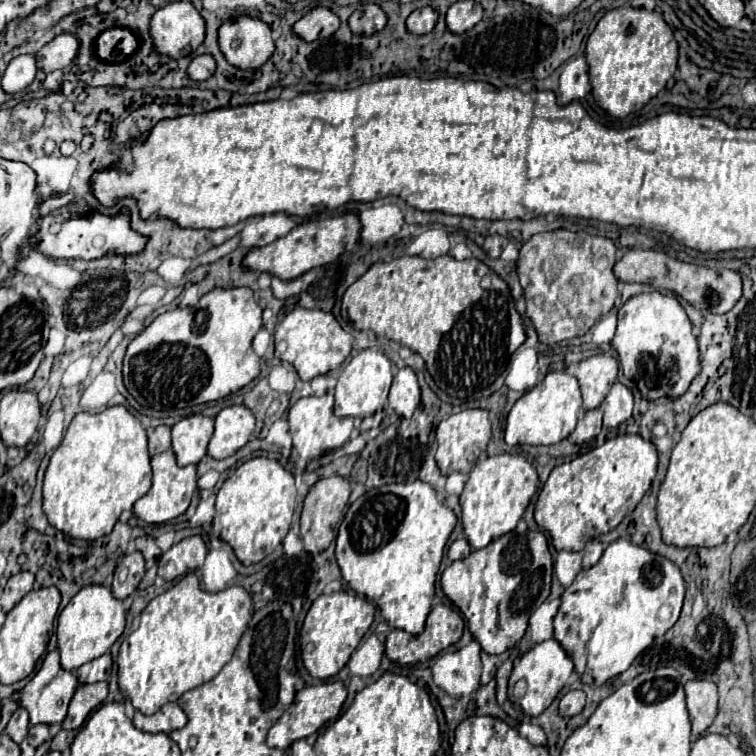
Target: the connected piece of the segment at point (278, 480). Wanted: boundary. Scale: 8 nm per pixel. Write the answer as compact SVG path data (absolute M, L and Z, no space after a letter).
M254 457L224 481L216 495L216 517L212 533L224 539L234 549L236 557L244 563L258 563L268 553L272 553L286 537L294 513L296 487L294 477L276 459Z

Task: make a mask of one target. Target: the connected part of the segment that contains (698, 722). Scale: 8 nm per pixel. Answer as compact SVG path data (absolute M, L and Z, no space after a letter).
M688 681L686 685L686 703L692 721L692 735L700 737L716 717L718 705L718 689L712 681Z

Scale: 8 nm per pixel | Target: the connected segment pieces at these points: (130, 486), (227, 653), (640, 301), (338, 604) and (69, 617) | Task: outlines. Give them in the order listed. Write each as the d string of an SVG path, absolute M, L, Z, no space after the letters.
M114 405L104 409L102 413L78 413L72 419L66 437L50 457L50 465L43 480L42 507L52 527L74 539L92 541L102 535L108 535L114 523L118 521L120 513L132 509L134 501L146 495L150 485L152 469L146 447L146 431L142 423L126 407Z
M194 573L184 575L174 587L154 597L140 615L140 627L132 631L120 645L118 655L118 687L132 705L144 713L154 715L164 703L178 701L178 697L202 683L214 679L220 669L232 659L242 633L252 617L252 597L244 587L228 587L220 593L208 593L200 587Z
M652 291L630 297L618 311L618 327L612 347L618 351L624 377L632 379L648 401L662 395L672 399L680 397L700 371L692 323L674 295Z
M346 591L320 595L308 609L299 634L302 661L308 673L316 679L330 679L332 675L336 675L346 665L364 633L370 629L374 621L374 611L376 609L372 603Z
M108 585L82 587L58 615L57 648L60 649L62 667L72 671L108 653L114 641L122 635L124 623L126 623L126 609L122 601L112 595L112 589Z

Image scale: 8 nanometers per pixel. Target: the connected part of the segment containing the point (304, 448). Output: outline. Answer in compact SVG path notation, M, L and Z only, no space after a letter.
M326 393L322 397L302 397L290 407L290 411L288 411L290 435L294 439L294 447L296 447L298 455L302 459L316 459L326 449L342 447L348 441L348 437L354 429L354 419L352 417L344 417L344 419L336 417L332 407L334 407L334 395L332 393Z

